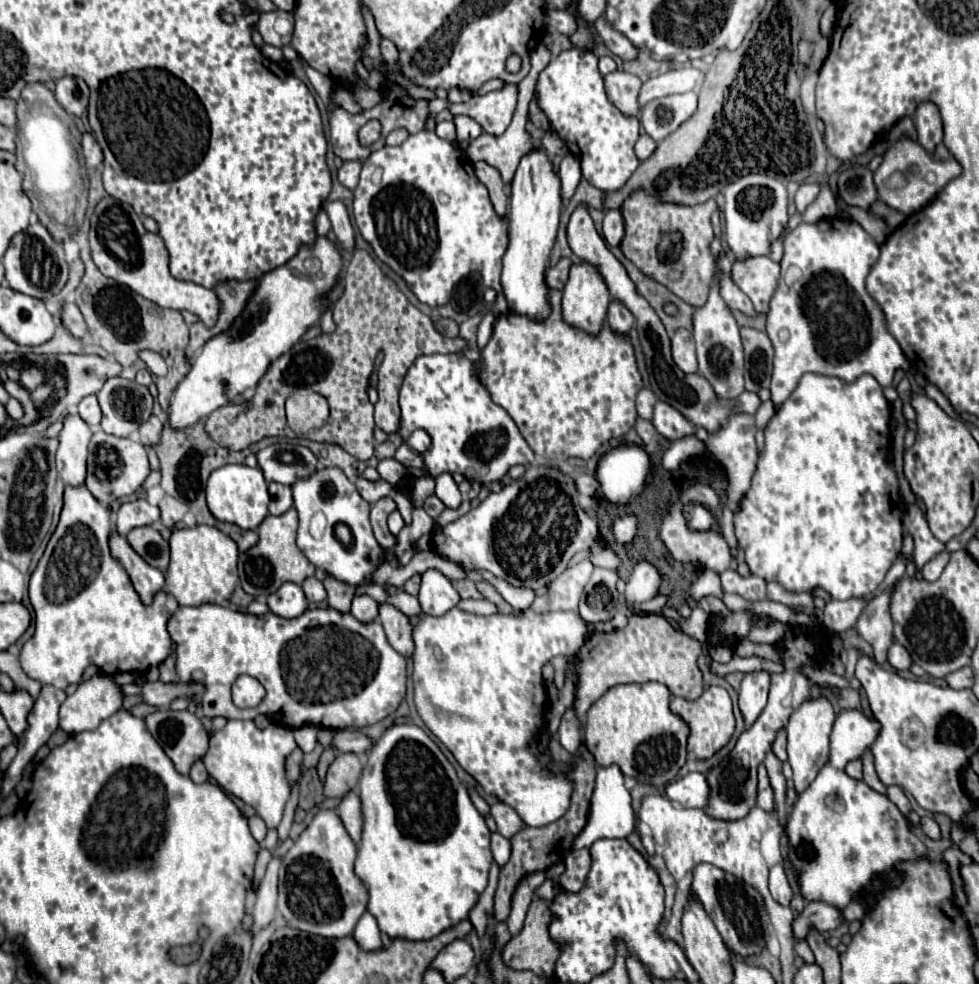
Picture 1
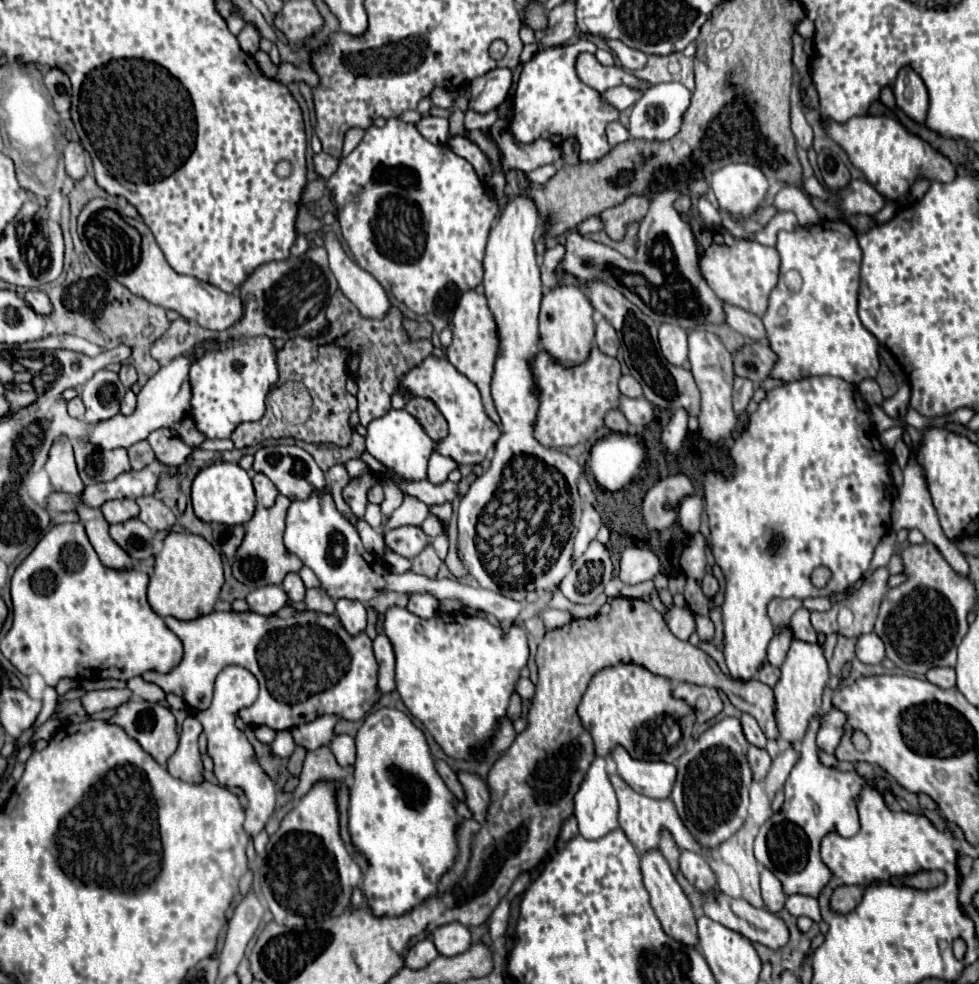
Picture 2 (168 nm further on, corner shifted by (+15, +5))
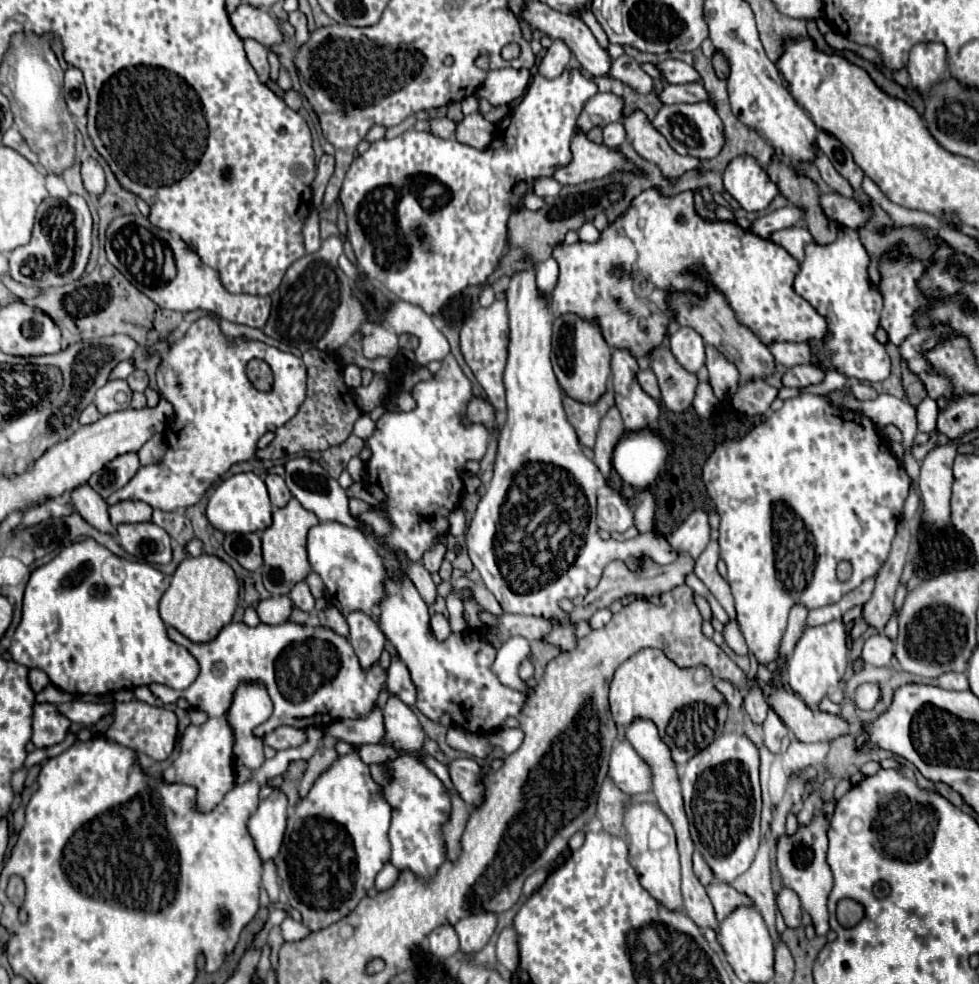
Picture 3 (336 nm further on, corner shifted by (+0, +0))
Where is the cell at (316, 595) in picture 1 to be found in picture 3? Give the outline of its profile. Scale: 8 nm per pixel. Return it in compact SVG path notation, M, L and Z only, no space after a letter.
M305 581L297 583L297 585L291 589L289 597L291 597L291 601L293 601L293 605L295 605L297 609L303 609L303 611L309 611L309 613L315 609L315 599L313 599L313 595L311 595L311 591L309 591L309 585L307 585Z

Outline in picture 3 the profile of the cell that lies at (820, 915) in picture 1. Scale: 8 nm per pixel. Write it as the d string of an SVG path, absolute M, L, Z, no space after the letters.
M715 881L707 885L707 895L715 907L717 921L723 921L727 915L731 915L739 907L753 907L753 901L747 895L735 891L731 885L723 881Z

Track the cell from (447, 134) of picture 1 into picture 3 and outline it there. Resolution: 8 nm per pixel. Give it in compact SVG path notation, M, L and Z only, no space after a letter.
M429 117L429 119L425 119L425 121L417 121L415 129L419 129L419 131L429 131L429 133L441 137L441 139L451 139L451 137L455 135L457 125L455 125L451 119L447 119L447 117L443 117L443 119Z

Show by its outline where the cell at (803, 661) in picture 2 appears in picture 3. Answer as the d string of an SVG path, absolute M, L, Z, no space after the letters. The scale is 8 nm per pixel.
M831 621L827 625L809 627L803 631L801 639L795 645L795 651L787 659L787 675L789 685L799 695L807 707L817 709L821 699L829 695L831 687L837 687L843 679L845 667L847 667L847 641L845 641L845 629L841 621Z

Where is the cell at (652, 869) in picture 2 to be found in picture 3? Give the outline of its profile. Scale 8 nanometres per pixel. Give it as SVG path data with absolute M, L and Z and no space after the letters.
M635 801L635 805L627 807L627 841L629 841L629 861L635 867L635 873L649 895L653 895L665 909L683 911L681 897L681 869L679 869L679 853L675 843L675 833L667 817L663 817L661 809L651 801Z

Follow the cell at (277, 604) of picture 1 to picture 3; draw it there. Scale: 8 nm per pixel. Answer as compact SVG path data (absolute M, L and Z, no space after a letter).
M287 595L269 597L257 605L259 619L267 625L277 625L277 623L287 621L291 617L291 611L293 611L293 601Z

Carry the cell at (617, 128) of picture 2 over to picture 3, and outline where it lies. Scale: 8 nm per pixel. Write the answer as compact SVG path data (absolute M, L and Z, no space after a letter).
M615 121L603 129L603 143L607 147L619 147L625 141L627 141L627 133L625 133L625 127L621 121Z

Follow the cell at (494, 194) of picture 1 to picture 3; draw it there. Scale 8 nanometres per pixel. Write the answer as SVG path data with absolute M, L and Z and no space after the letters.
M479 111L477 113L471 113L471 115L465 115L465 119L461 123L457 123L457 133L455 133L455 139L463 145L469 145L469 147L475 147L479 151L487 149L491 139L493 139L493 131L495 131L495 125L489 123Z

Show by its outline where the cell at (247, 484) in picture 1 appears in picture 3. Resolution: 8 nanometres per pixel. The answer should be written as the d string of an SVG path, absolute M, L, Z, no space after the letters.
M237 473L225 479L209 497L207 517L209 523L223 533L251 533L267 529L271 525L271 503L263 479L255 473Z

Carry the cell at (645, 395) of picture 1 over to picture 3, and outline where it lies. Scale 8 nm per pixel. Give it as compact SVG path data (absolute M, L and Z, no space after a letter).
M647 369L647 371L639 371L637 381L639 381L641 389L643 389L647 395L651 395L655 401L661 399L661 395L659 395L659 387L657 387L657 381L655 381L655 375L651 373L651 369Z

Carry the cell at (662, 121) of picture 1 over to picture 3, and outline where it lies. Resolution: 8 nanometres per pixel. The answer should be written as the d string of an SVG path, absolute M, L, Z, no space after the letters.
M707 101L699 103L677 103L677 105L663 105L651 125L667 139L667 143L679 155L691 155L697 159L711 159L723 147L723 125L717 117L715 109Z

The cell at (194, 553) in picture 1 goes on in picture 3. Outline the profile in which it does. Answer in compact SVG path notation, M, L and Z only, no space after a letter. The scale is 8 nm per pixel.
M201 553L199 557L187 555L171 575L171 585L161 597L159 613L165 625L179 629L195 643L205 643L233 619L237 609L237 593L239 581L229 563L207 553Z

